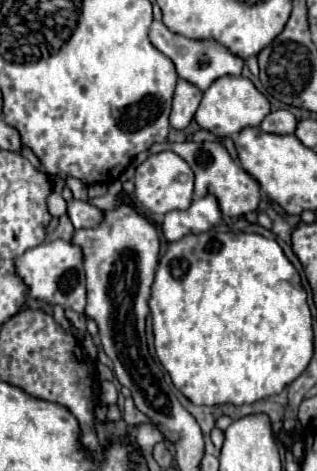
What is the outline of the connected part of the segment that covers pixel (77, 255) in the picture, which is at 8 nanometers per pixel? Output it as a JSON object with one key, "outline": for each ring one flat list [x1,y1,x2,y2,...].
{"outline":[[55,239,43,243,17,259,17,273,31,289,31,297,47,301,49,305,63,305,77,313,85,307,85,271,83,271,83,249,71,241]]}

